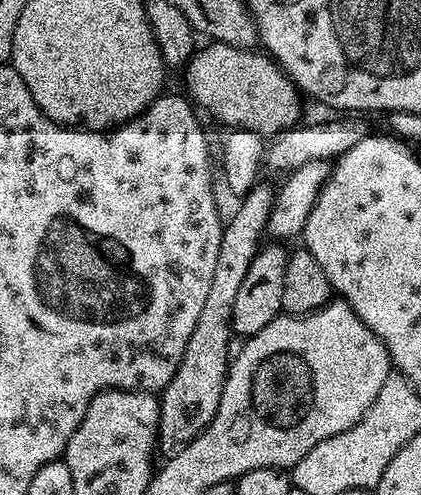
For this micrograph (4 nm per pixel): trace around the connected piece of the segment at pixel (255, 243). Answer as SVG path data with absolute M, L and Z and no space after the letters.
M256 184L237 204L240 206L237 207L236 214L229 221L227 218L222 243L218 247L214 280L210 282L210 292L206 294L202 315L198 315L198 324L194 326L194 332L190 335L190 343L186 343L186 351L182 355L182 363L178 363L178 371L174 371L174 379L170 379L168 386L159 394L158 445L163 452L165 449L165 454L171 455L189 445L211 423L218 411L230 364L228 340L233 340L234 337L232 331L234 299L238 299L238 287L242 287L242 279L246 279L250 263L262 248L262 242L268 231L270 211L276 198L276 189L264 184Z

